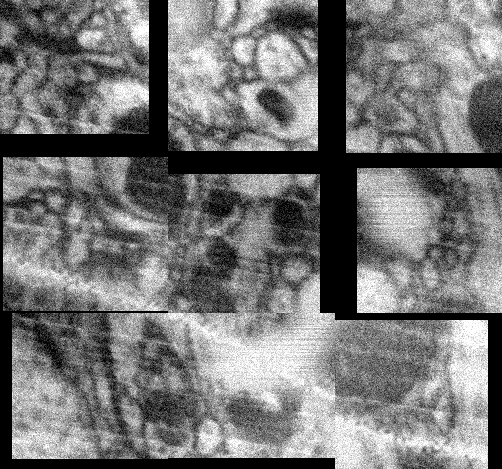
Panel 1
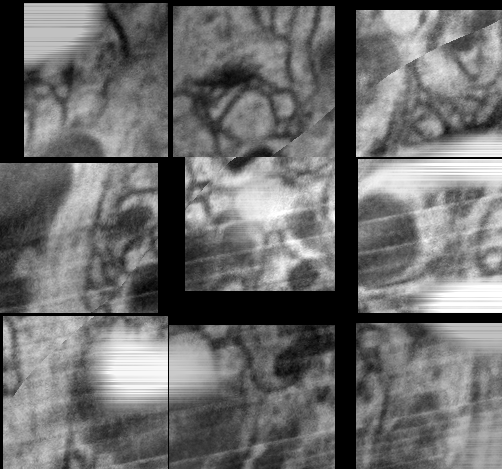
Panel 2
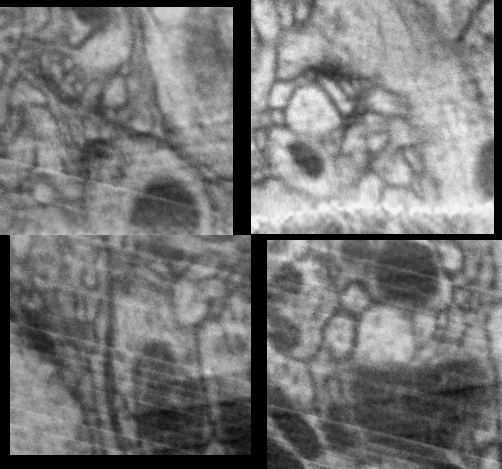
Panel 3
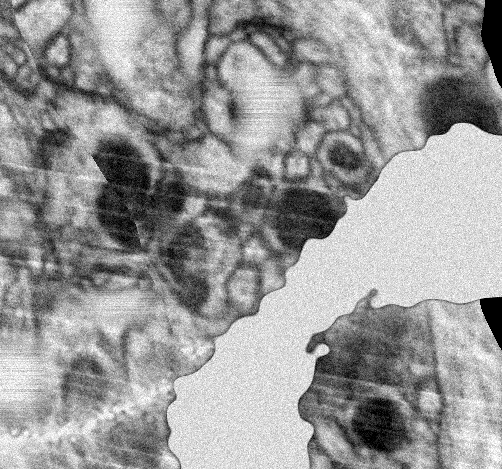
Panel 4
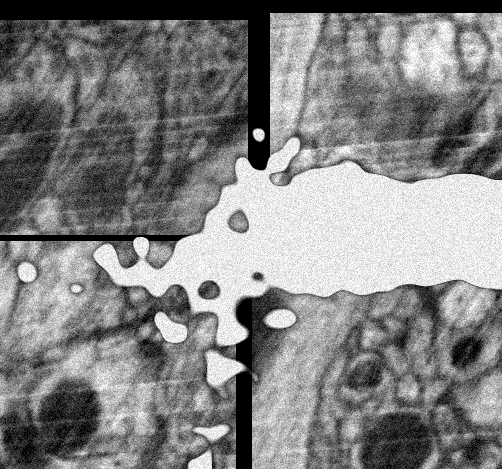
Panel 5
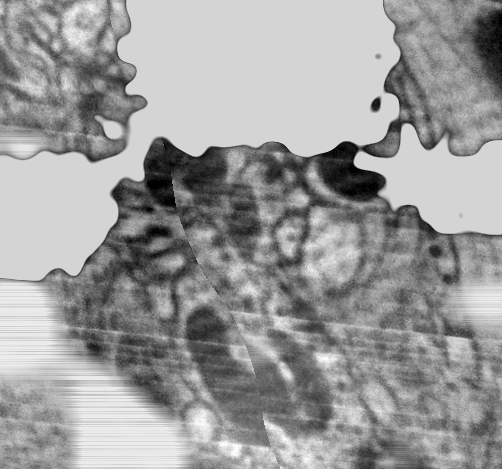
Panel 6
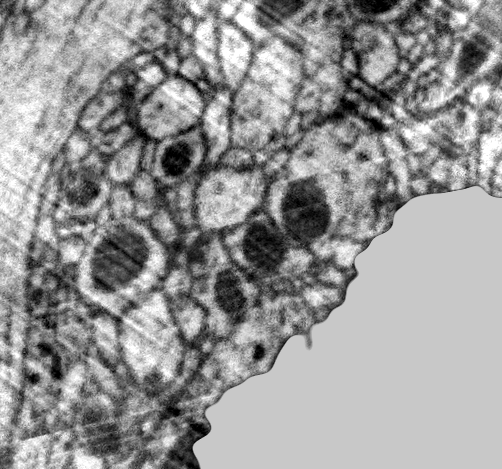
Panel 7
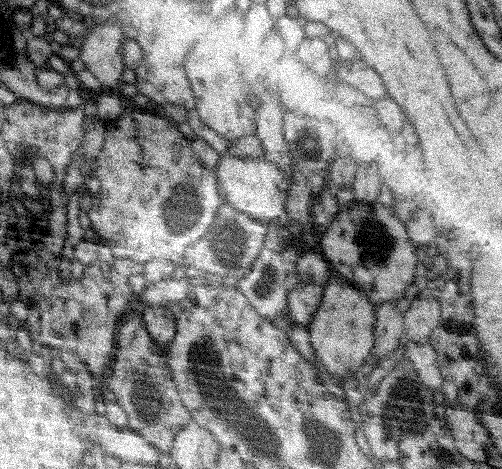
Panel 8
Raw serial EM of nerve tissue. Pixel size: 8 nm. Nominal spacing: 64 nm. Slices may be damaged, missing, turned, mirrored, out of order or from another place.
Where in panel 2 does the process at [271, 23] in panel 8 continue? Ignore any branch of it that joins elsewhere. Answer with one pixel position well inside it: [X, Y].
[304, 19]

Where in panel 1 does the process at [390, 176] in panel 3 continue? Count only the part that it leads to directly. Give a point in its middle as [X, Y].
[384, 110]

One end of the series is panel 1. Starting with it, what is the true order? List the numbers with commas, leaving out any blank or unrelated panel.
1, 2, 3, 4, 5, 6, 7, 8

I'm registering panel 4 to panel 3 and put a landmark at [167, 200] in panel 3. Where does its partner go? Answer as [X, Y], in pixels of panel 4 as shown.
[117, 155]

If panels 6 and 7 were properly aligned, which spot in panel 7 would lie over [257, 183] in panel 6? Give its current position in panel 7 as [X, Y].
[213, 261]

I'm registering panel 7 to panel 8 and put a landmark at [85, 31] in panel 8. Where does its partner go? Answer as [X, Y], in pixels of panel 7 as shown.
[394, 35]

